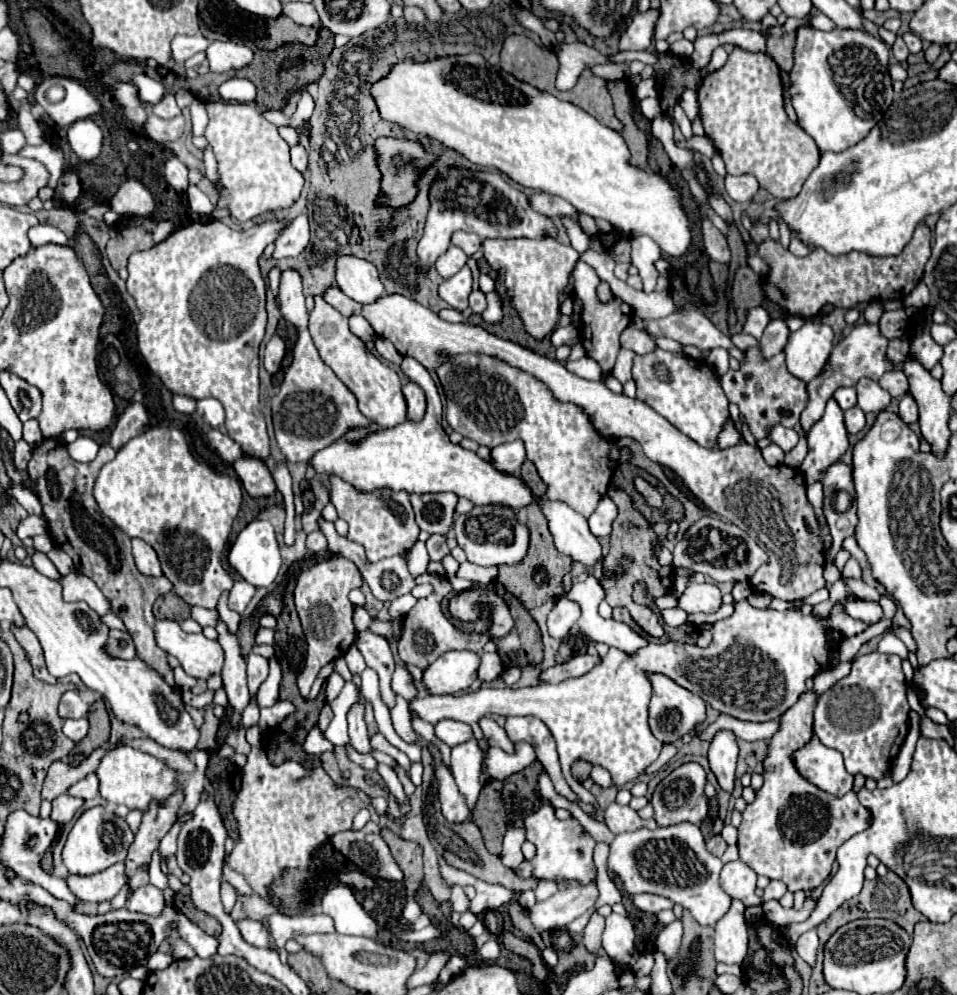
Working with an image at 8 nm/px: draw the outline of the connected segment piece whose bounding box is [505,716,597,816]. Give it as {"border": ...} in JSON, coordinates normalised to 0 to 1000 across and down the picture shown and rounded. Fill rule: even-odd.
{"border":[[[536,720],[536,722],[530,722],[528,734],[530,734],[530,740],[532,740],[534,746],[549,744],[549,746],[557,748],[561,764],[569,770],[580,794],[588,802],[592,802],[595,806],[603,808],[613,820],[622,820],[624,818],[622,810],[607,806],[607,802],[590,786],[586,770],[584,770],[584,762],[582,762],[582,754],[580,754],[580,746],[578,746],[576,734],[567,728],[567,724],[563,724],[559,720]]]}

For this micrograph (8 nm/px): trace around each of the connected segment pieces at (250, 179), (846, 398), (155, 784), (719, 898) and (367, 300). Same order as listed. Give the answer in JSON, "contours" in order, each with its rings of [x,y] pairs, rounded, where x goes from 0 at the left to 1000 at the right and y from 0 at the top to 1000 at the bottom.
{"contours":[[[[216,103],[218,125],[214,139],[227,159],[233,193],[229,195],[229,209],[239,207],[241,217],[256,223],[275,213],[302,209],[317,191],[317,177],[304,167],[302,145],[292,137],[289,127],[283,125],[262,105]]],[[[877,390],[877,392],[873,392],[870,398],[873,398],[873,402],[877,404],[877,408],[881,412],[887,412],[887,410],[891,410],[896,406],[896,394],[893,394],[893,390]]],[[[122,750],[120,754],[112,756],[112,760],[106,764],[103,774],[103,794],[106,800],[116,808],[131,808],[135,814],[147,814],[152,816],[156,812],[156,806],[170,808],[175,800],[179,800],[189,790],[189,776],[177,772],[170,764],[145,756],[137,750]]],[[[722,826],[645,838],[638,846],[634,872],[649,882],[653,894],[659,901],[668,896],[695,901],[718,913],[732,931],[747,931],[764,911],[764,903],[751,890],[755,866],[739,856],[730,830]]],[[[358,257],[352,261],[352,287],[375,306],[390,306],[396,297],[402,297],[394,269],[371,257]]]]}

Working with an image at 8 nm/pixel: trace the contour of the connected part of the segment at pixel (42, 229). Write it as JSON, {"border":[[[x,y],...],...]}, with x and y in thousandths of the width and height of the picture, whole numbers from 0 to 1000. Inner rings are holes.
{"border":[[[41,225],[41,227],[34,227],[30,231],[30,243],[32,243],[32,249],[41,249],[45,245],[70,247],[72,239],[62,229],[55,229],[51,225]]]}

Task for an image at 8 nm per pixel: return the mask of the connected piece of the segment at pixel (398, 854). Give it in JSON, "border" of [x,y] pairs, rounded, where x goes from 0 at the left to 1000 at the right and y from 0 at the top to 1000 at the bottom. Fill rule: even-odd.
{"border":[[[400,832],[398,836],[400,844],[404,846],[404,850],[409,852],[409,858],[415,866],[415,870],[421,874],[423,878],[423,892],[425,892],[425,901],[434,901],[436,894],[442,888],[442,872],[440,872],[440,850],[434,846],[423,846],[419,844],[415,838],[411,838],[406,832]]]}

